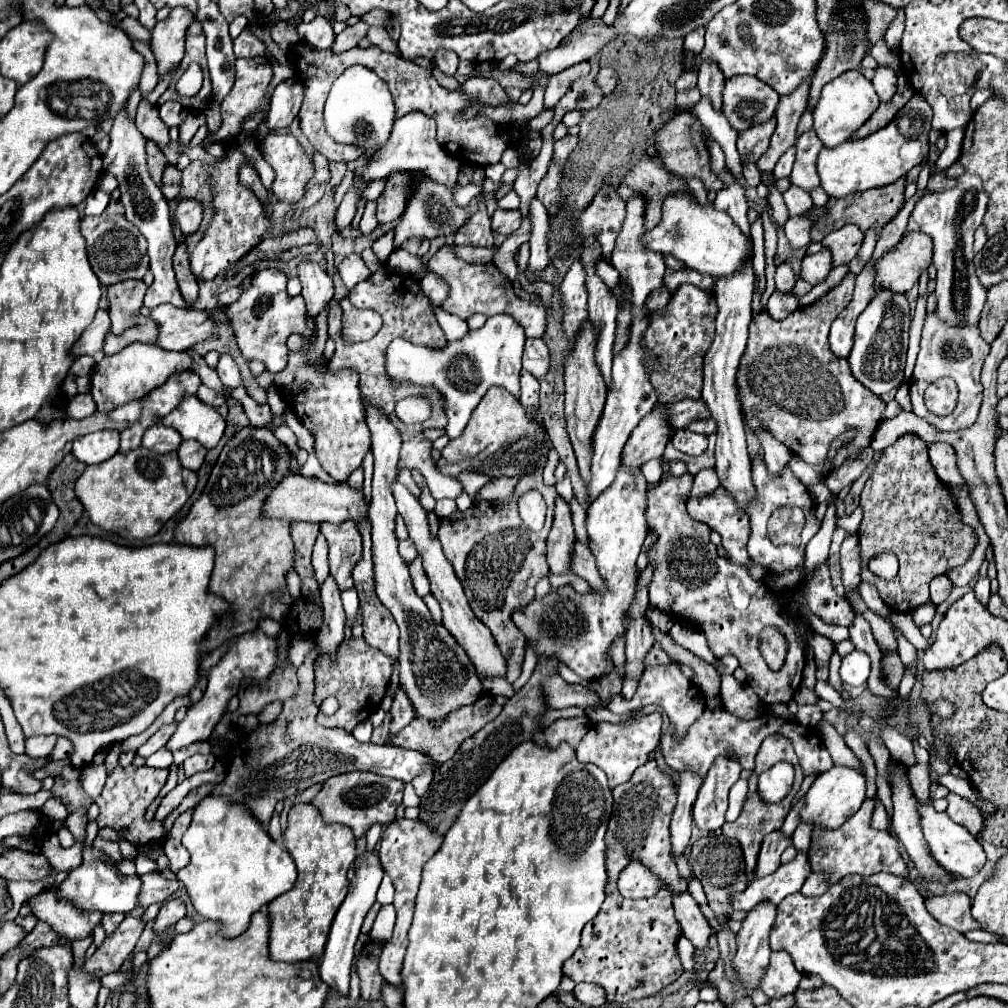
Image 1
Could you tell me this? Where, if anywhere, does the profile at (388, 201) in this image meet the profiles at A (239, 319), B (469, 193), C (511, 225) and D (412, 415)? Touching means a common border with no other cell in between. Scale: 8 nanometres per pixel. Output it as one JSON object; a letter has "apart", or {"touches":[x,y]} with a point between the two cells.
{"A":"apart","B":"apart","C":"apart","D":"apart"}

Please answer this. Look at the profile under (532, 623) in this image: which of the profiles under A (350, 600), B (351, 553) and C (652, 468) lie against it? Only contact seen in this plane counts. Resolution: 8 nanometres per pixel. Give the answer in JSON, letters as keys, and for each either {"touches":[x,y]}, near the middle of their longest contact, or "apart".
{"A":"apart","B":"apart","C":{"touches":[645,478]}}

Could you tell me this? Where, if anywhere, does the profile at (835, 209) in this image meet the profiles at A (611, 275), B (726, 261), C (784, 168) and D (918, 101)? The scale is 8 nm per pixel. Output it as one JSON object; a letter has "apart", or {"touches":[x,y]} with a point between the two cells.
{"A":"apart","B":"apart","C":"apart","D":{"touches":[868,189]}}

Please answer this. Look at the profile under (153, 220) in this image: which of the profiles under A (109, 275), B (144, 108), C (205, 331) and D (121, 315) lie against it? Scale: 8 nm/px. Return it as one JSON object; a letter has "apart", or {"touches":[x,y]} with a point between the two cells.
{"A":{"touches":[137,230]},"B":{"touches":[139,130]},"C":{"touches":[170,305]},"D":{"touches":[144,296]}}

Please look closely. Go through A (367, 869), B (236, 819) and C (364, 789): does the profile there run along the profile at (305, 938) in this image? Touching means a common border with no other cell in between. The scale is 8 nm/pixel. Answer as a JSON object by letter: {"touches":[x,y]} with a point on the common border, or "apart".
{"A":{"touches":[332,921]},"B":{"touches":[296,873]},"C":{"touches":[332,822]}}

